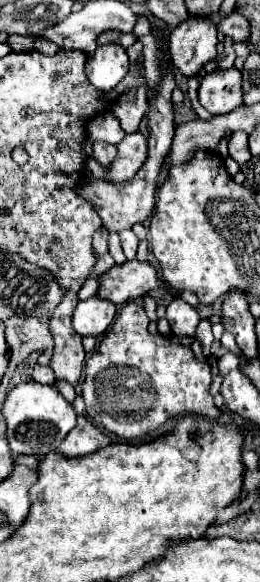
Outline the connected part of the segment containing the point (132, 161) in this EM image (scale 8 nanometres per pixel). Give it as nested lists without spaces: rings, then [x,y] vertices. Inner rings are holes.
[[[137,131],[127,135],[119,143],[119,157],[109,167],[103,167],[95,159],[91,159],[87,173],[91,173],[95,179],[111,181],[111,183],[123,183],[135,175],[147,159],[147,139]]]

